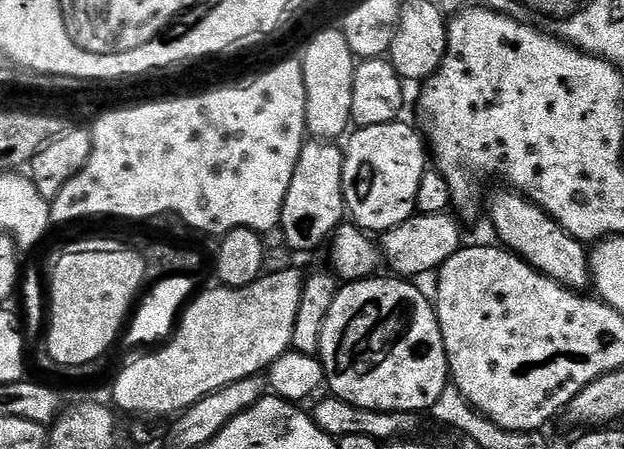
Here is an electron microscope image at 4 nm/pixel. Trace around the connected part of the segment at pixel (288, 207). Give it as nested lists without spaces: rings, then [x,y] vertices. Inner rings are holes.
[[[332,140],[305,141],[294,168],[294,180],[286,192],[286,200],[280,213],[279,233],[284,233],[283,245],[293,252],[312,250],[329,241],[337,226],[345,221],[342,168],[344,151]]]

